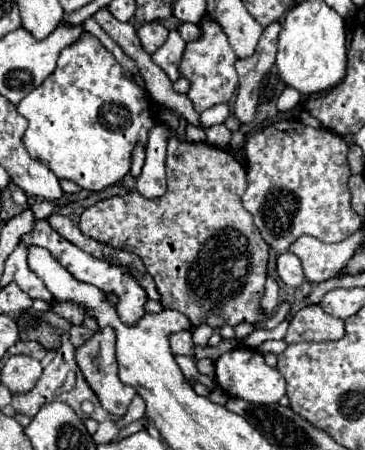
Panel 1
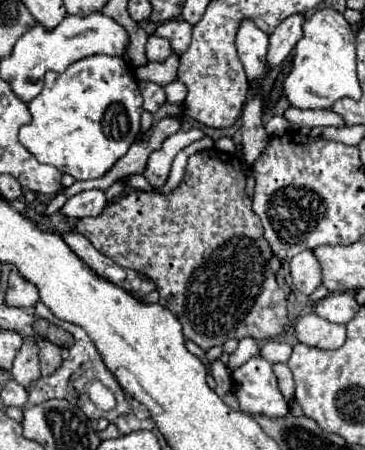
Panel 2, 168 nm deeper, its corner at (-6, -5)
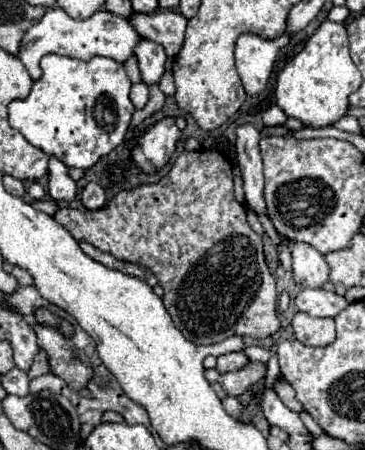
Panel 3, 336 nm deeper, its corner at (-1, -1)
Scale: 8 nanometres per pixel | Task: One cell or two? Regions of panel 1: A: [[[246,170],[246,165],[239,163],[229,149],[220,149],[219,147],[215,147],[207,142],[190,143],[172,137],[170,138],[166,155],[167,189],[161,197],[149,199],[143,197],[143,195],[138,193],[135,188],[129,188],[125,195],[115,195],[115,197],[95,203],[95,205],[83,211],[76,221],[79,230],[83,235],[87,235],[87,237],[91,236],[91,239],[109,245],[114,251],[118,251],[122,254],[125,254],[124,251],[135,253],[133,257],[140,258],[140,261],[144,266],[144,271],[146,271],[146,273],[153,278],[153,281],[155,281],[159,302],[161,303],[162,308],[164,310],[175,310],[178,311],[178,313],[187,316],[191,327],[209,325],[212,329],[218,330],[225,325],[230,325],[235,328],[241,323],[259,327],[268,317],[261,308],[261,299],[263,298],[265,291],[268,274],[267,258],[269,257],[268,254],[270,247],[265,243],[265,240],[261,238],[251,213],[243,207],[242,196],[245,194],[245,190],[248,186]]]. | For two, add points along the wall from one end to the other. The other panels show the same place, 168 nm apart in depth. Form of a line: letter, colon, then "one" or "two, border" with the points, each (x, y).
A: one

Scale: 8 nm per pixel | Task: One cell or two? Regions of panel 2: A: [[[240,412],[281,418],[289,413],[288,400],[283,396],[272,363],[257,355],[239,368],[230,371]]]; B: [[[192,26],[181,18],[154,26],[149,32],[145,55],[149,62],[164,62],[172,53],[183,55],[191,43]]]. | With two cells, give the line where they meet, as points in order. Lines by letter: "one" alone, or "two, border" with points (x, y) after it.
A: one
B: two, border (151, 31), (164, 37), (173, 52)

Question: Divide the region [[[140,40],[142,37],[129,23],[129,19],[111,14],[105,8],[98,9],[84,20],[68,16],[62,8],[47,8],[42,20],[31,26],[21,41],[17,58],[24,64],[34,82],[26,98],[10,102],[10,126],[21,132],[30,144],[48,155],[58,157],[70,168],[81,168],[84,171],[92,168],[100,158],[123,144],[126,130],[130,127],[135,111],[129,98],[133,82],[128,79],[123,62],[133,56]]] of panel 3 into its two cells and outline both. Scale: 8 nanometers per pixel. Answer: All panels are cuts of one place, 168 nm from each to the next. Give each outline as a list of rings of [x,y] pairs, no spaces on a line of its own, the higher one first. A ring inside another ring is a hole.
[[[50,7],[42,20],[24,34],[17,58],[35,81],[41,76],[40,61],[45,54],[53,53],[85,61],[102,56],[123,63],[133,56],[140,40],[142,37],[129,23],[129,19],[111,14],[105,8],[98,9],[90,18],[82,20],[68,16],[62,8]]]
[[[53,53],[45,54],[41,58],[40,67],[41,76],[33,82],[30,94],[26,98],[10,102],[9,124],[36,148],[58,157],[70,168],[87,171],[100,158],[123,144],[135,111],[135,106],[129,98],[133,82],[128,79],[123,63],[102,56],[94,56],[91,60],[85,61]]]

